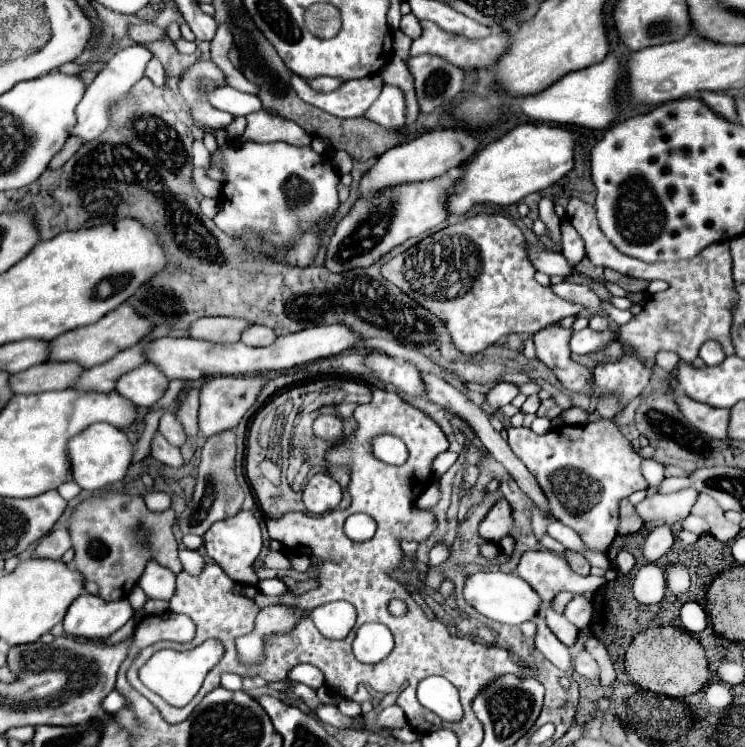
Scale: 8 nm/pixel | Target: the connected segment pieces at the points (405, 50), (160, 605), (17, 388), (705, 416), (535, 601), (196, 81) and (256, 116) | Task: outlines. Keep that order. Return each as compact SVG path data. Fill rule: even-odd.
M396 30L393 37L393 47L395 55L400 56L402 60L407 64L410 58L409 49L412 43L412 39L406 36L401 30Z
M148 600L144 606L144 614L164 614L168 610L168 602L164 600Z
M44 362L24 372L12 374L10 386L14 394L32 394L46 390L66 390L76 384L84 368L76 362ZM74 374L74 380L72 380Z
M676 396L676 406L686 416L686 420L698 428L700 432L712 436L712 438L726 438L728 430L728 410L724 408L712 408L708 404L696 402L688 396Z
M476 572L470 574L464 580L464 590L462 590L464 600L482 616L500 622L500 624L512 624L520 626L526 620L532 620L536 616L536 610L542 606L542 600L536 596L536 592L520 580L516 574L506 574L506 572Z
M200 60L184 70L178 82L178 90L186 100L194 120L212 128L226 128L234 122L228 112L220 112L208 104L208 92L222 84L226 84L226 76L212 60Z
M266 110L254 112L252 116L246 116L246 120L248 120L248 126L244 134L234 140L234 144L282 140L294 146L308 146L312 142L312 136L308 136L298 124L292 124L282 116L272 116Z

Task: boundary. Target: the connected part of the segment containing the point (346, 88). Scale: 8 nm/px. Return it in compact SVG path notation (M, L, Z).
M292 74L290 86L298 94L300 100L314 104L316 108L320 108L332 116L358 118L358 116L364 116L364 112L378 98L382 80L378 76L348 80L336 92L318 94L318 92L312 92L312 88L308 88L308 84L304 84L304 80L300 76Z

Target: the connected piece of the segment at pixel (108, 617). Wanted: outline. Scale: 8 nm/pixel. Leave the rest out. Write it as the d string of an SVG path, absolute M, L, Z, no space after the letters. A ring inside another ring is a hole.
M82 594L68 608L62 626L64 634L72 638L106 640L110 634L120 630L132 616L134 610L126 598L116 602L104 602L100 600L100 596Z

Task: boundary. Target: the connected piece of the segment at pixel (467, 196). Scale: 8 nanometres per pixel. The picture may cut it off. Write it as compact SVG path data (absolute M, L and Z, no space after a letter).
M520 124L500 140L488 144L464 166L464 176L456 184L458 192L448 198L450 214L466 214L474 204L516 204L532 192L546 190L574 168L576 140L570 130L548 124Z

